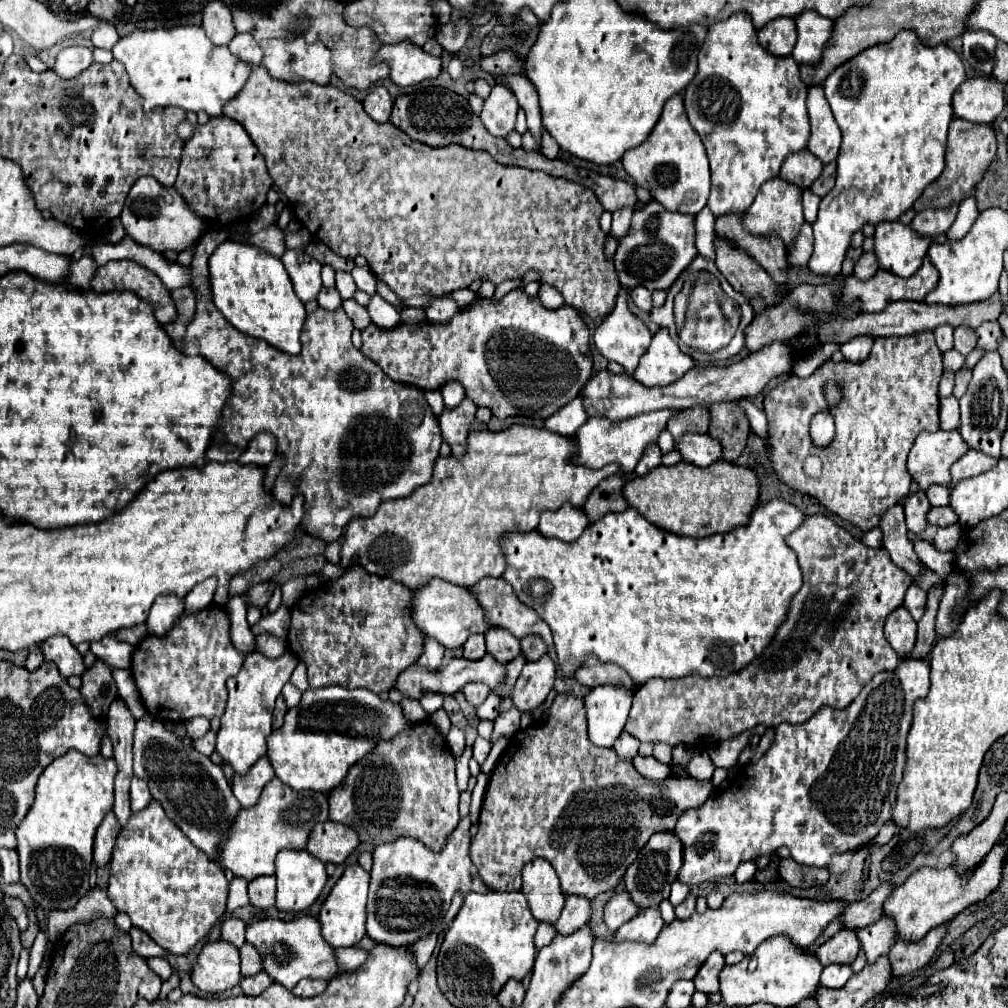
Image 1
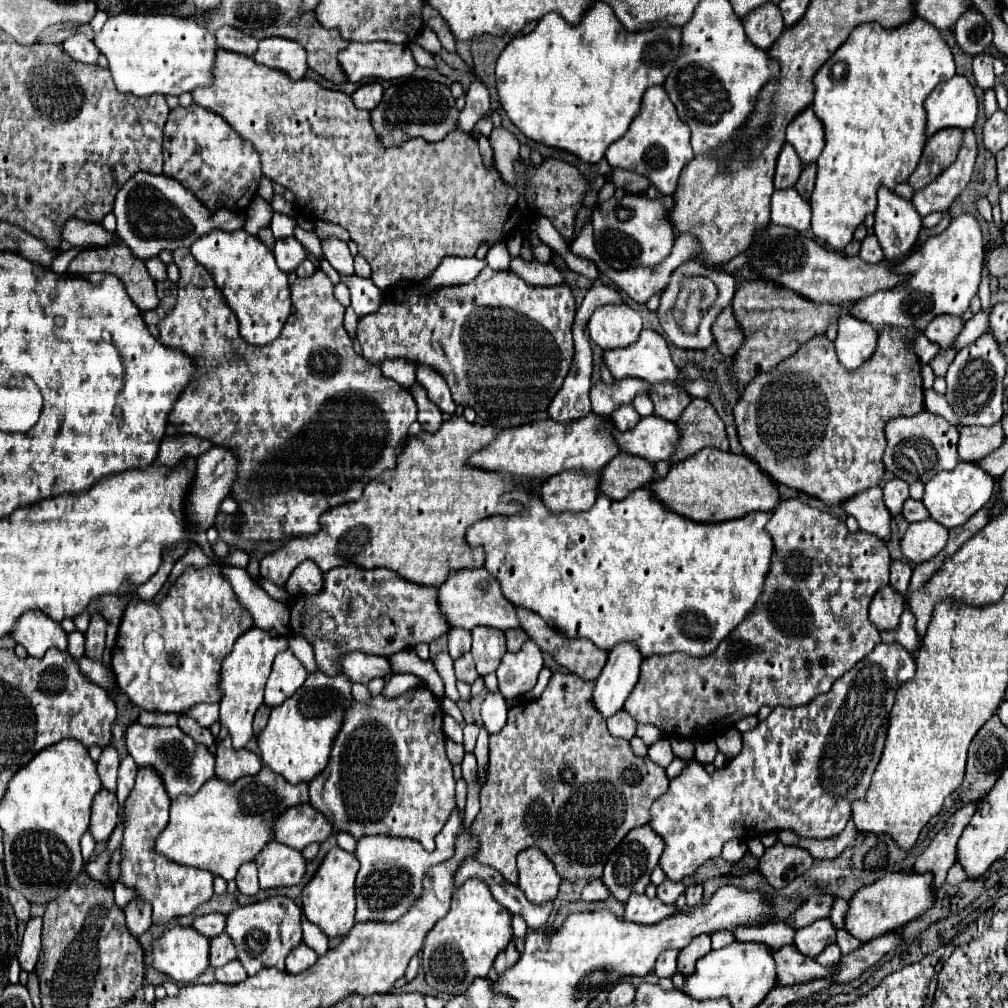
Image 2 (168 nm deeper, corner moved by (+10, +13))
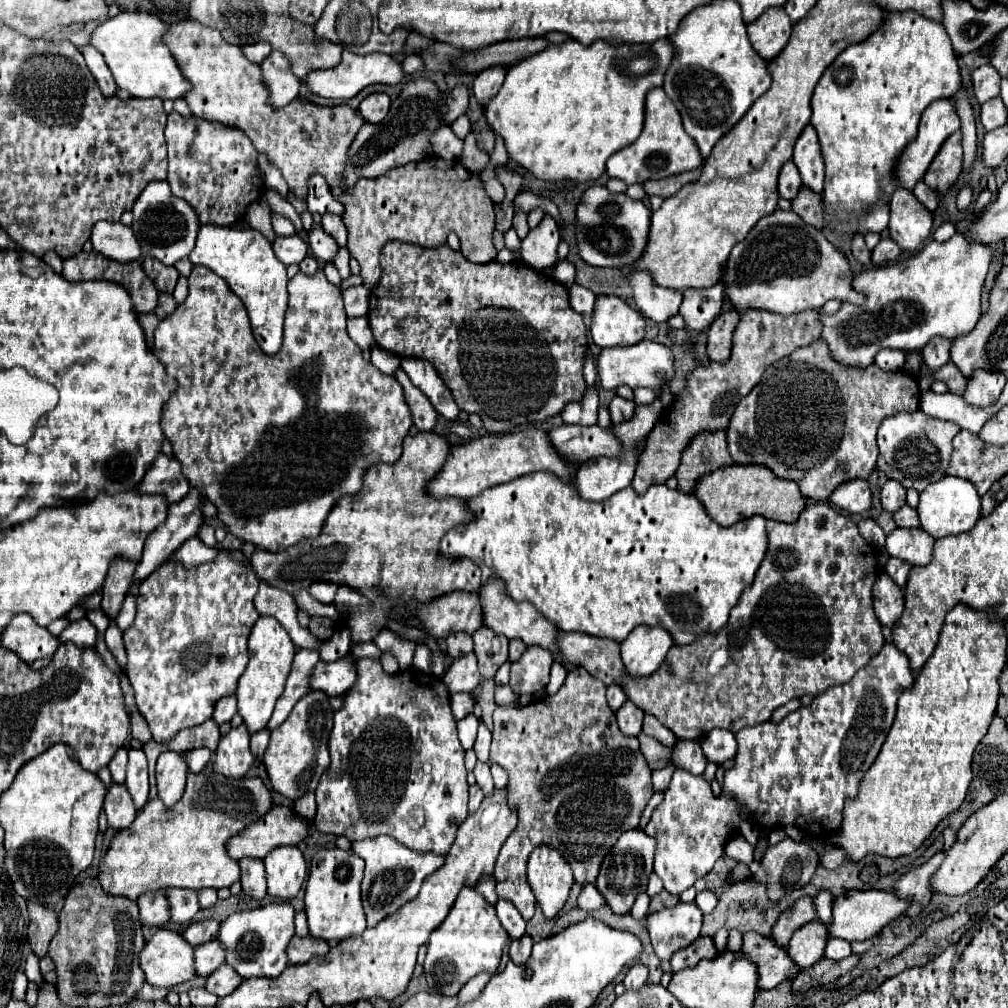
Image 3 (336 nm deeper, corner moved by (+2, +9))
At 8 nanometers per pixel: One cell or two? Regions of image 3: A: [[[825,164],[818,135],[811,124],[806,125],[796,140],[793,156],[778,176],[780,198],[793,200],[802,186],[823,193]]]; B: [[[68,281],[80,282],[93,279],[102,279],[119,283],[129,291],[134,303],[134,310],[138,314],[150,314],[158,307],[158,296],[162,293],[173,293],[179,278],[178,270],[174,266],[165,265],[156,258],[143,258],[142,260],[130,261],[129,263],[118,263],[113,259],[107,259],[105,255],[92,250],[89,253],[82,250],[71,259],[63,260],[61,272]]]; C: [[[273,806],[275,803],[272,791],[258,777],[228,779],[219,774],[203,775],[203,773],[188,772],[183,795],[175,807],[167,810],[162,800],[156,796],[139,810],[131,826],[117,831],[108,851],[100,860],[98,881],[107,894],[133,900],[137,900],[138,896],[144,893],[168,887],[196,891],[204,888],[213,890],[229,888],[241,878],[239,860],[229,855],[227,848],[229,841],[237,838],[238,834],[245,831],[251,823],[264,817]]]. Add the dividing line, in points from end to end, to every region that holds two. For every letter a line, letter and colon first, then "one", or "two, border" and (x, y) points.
A: two, border (791, 159), (799, 172), (803, 185)
B: two, border (141, 260), (140, 263), (145, 274), (154, 283), (159, 292)
C: one

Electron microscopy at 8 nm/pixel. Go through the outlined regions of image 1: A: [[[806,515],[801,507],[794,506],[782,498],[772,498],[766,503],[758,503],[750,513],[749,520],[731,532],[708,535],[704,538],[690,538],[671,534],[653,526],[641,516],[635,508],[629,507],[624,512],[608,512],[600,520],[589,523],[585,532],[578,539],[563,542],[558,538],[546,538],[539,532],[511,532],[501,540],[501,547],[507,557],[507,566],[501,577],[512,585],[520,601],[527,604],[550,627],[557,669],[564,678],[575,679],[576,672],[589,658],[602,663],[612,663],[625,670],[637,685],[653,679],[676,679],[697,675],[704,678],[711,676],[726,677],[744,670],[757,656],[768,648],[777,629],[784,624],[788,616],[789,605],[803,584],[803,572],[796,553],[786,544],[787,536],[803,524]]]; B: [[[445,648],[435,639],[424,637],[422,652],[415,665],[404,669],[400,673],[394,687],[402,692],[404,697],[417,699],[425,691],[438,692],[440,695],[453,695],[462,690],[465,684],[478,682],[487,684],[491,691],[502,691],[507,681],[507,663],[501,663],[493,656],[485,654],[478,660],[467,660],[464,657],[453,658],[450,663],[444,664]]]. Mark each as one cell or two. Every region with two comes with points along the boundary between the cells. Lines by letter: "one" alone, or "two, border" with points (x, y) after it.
A: one
B: two, border (444, 664), (436, 670), (429, 670), (414, 665)

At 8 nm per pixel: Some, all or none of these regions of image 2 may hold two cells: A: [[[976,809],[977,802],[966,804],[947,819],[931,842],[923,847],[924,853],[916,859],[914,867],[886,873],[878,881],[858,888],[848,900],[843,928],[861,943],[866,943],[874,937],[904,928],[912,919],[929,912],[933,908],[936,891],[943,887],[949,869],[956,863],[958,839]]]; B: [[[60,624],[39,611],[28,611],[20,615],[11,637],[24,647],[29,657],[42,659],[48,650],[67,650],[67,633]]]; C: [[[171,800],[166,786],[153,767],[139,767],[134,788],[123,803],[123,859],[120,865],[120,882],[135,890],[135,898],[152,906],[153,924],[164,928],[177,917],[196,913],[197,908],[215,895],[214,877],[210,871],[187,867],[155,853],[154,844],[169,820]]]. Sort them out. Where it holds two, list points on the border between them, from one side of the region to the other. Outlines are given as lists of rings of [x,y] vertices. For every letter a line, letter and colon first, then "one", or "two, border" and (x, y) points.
A: two, border (908, 868), (918, 873), (927, 871), (932, 877), (932, 888), (935, 891)
B: one
C: one

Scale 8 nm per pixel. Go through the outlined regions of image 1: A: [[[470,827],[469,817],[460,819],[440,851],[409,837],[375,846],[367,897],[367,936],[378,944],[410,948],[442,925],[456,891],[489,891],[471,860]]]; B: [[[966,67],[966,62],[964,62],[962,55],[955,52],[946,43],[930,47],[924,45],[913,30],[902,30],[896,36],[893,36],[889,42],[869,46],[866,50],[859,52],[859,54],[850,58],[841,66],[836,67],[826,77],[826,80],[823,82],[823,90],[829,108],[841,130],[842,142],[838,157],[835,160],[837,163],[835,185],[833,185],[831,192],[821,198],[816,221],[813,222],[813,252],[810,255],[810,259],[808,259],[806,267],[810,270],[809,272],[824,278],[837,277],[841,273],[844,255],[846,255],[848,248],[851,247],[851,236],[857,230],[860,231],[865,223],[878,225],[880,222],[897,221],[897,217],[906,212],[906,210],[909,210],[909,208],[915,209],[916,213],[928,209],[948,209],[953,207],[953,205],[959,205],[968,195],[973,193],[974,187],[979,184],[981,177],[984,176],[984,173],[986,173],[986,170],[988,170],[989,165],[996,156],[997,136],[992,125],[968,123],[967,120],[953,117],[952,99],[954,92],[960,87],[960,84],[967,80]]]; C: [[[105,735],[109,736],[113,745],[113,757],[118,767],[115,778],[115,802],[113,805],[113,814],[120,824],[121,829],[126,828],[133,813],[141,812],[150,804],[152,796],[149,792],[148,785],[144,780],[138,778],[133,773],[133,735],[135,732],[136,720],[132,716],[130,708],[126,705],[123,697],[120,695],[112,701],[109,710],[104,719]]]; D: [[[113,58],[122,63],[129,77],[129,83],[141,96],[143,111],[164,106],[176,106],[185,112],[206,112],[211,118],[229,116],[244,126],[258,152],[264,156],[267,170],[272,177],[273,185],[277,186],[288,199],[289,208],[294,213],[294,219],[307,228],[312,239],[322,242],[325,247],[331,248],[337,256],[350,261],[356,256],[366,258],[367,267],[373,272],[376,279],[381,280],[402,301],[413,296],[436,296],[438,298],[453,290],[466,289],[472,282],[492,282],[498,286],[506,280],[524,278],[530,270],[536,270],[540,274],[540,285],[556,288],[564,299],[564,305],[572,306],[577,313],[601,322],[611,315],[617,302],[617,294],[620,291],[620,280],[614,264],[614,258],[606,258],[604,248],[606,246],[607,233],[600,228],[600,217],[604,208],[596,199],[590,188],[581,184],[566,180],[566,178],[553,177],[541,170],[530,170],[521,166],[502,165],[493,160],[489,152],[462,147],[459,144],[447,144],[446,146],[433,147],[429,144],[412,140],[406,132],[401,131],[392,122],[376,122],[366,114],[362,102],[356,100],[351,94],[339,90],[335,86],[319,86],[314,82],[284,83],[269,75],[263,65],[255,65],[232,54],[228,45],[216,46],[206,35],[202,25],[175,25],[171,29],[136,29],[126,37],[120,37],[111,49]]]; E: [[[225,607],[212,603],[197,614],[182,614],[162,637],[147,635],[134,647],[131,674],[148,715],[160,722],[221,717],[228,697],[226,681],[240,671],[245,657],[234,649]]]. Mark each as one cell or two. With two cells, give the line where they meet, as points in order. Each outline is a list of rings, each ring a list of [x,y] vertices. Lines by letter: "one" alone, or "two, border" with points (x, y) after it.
A: one
B: two, border (953, 117), (948, 124), (946, 133), (943, 169), (938, 177), (913, 202), (913, 207)
C: two, border (134, 774), (131, 777), (129, 787), (130, 810), (132, 813)
D: two, border (255, 65), (251, 69), (247, 81), (223, 108), (224, 114)
E: one

